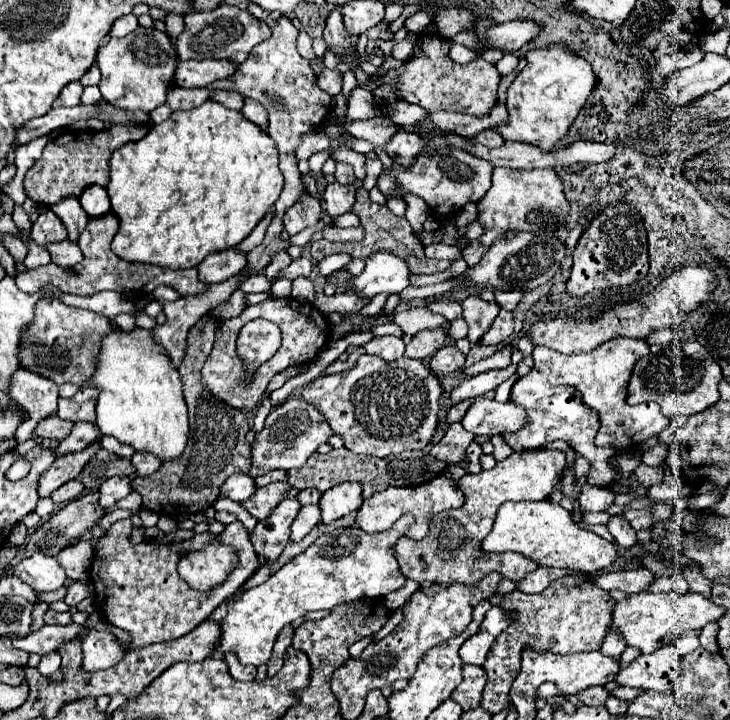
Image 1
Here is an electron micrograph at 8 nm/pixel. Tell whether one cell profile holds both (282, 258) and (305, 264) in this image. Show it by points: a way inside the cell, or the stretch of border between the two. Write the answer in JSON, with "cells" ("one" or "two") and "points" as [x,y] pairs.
{"cells":"two","points":[[276,280],[276,278],[280,276],[280,274],[282,274],[282,272],[284,272],[286,268],[288,268],[292,260]]}

